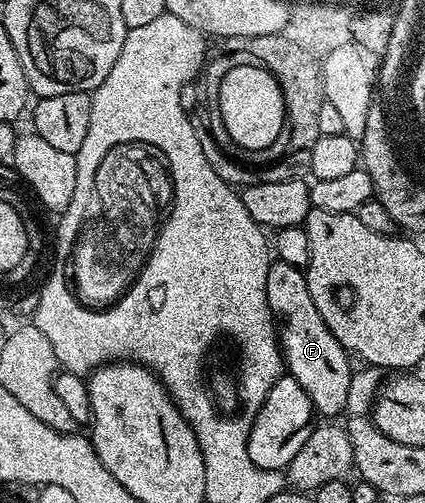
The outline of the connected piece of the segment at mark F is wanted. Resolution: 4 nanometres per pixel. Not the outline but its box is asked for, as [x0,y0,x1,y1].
[265,260,353,419]

